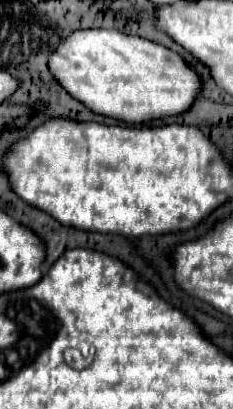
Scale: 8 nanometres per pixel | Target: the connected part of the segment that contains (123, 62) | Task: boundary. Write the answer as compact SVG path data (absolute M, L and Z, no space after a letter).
M109 29L75 31L49 55L49 69L85 107L131 125L181 115L203 91L201 75L175 51Z

